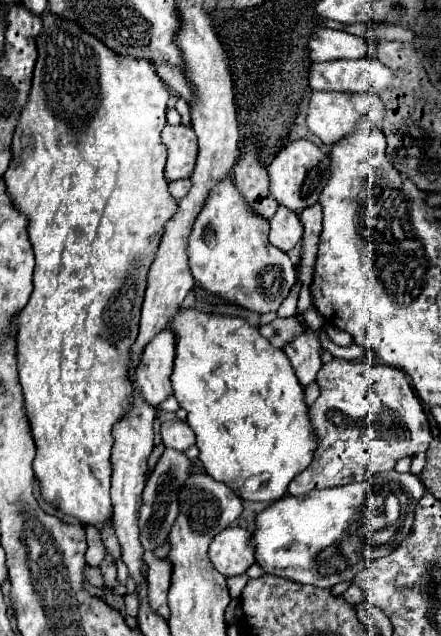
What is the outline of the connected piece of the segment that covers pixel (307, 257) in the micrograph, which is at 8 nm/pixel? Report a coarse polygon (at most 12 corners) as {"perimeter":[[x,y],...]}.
{"perimeter":[[322,206],[300,212],[304,224],[300,280],[312,282]]}

